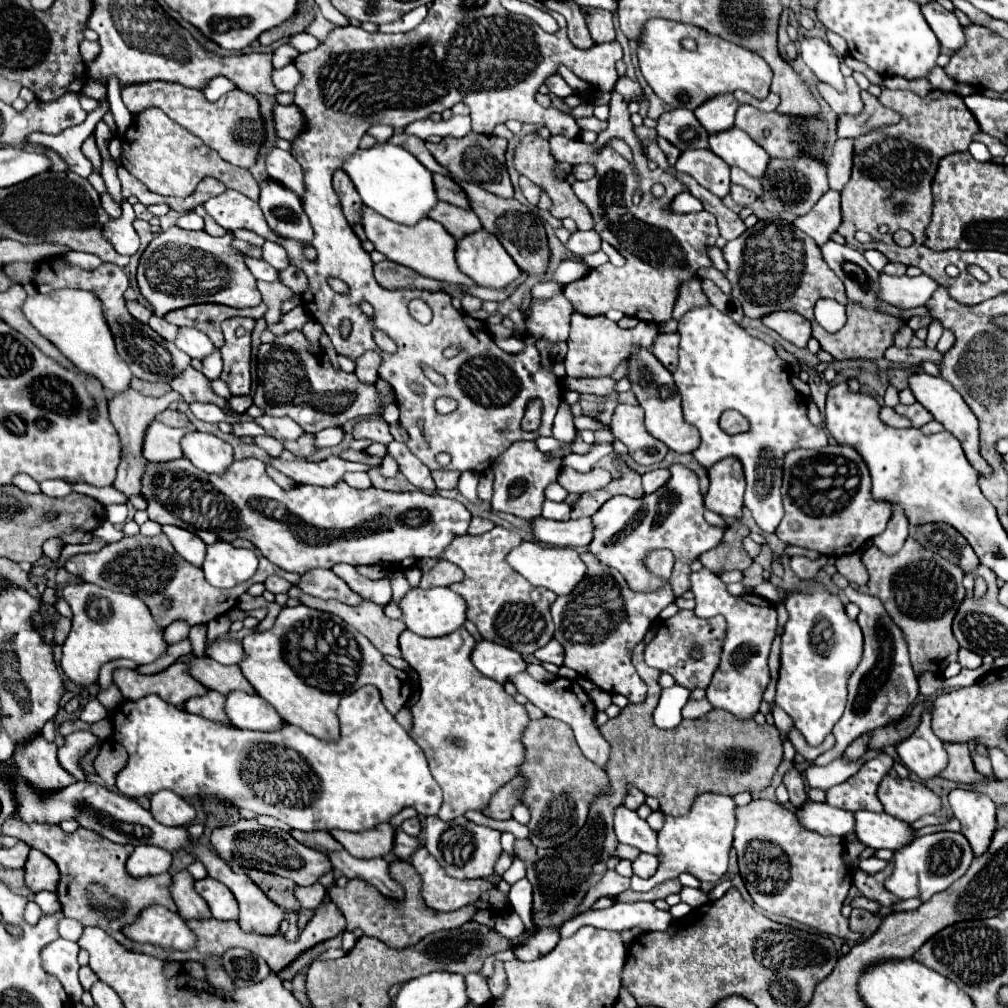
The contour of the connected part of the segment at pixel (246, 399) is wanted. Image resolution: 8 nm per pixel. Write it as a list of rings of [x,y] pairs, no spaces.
[[[232,396],[232,398],[228,398],[228,406],[234,412],[244,412],[252,406],[252,396]]]

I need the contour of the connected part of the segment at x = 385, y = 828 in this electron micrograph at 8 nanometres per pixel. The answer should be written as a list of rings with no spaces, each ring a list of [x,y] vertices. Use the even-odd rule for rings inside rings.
[[[378,824],[366,832],[344,832],[344,830],[330,830],[330,834],[356,858],[388,858],[392,852],[396,828],[390,824]]]

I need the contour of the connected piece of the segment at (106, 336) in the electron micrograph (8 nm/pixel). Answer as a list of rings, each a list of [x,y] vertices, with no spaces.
[[[52,290],[50,294],[28,296],[22,304],[22,312],[26,320],[46,338],[50,340],[62,356],[66,356],[80,372],[96,376],[104,388],[114,394],[124,392],[130,386],[132,372],[128,364],[118,356],[112,332],[102,316],[102,308],[98,298],[86,290]]]

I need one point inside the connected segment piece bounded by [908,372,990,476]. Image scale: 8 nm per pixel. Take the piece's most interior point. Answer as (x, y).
(933, 392)

